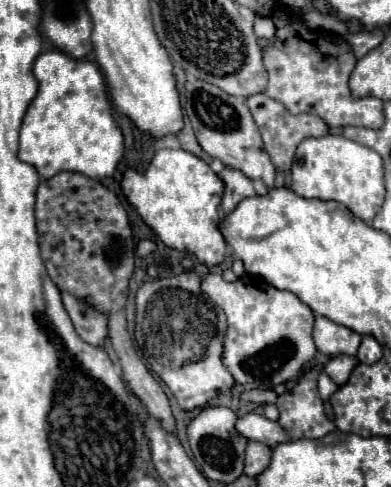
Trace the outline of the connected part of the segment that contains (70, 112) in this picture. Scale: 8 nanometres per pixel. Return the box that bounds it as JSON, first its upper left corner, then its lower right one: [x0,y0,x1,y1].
[18,50,124,178]

